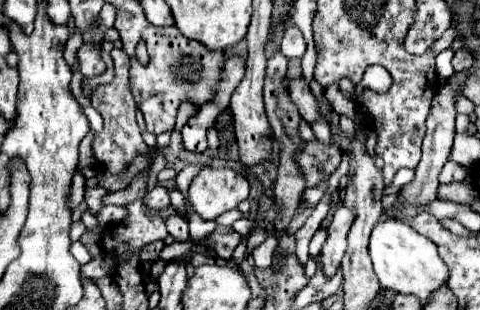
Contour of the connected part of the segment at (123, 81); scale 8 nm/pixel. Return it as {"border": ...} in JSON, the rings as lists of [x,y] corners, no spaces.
{"border":[[[112,49],[110,51],[112,63],[114,63],[114,79],[106,85],[98,85],[92,95],[90,95],[90,105],[102,115],[104,119],[104,129],[94,137],[92,149],[96,155],[96,161],[112,175],[118,175],[128,169],[132,159],[138,153],[144,153],[148,145],[142,141],[140,127],[136,123],[136,103],[130,91],[130,79],[128,79],[128,69],[130,69],[130,57],[122,49]]]}

